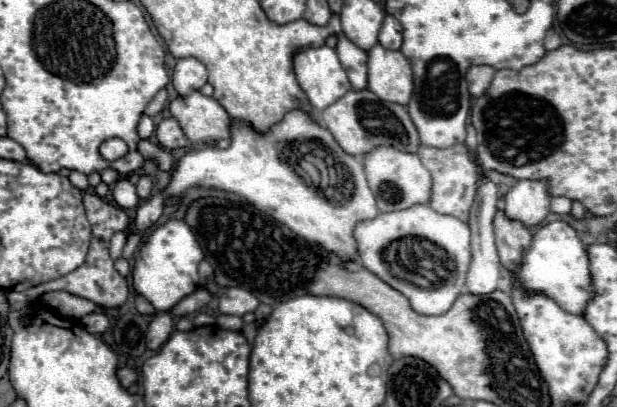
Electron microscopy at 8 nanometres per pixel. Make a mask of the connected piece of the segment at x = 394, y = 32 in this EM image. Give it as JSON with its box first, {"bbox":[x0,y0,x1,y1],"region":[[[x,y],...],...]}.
{"bbox":[378,16,402,50],"region":[[[394,16],[384,18],[378,42],[388,50],[400,50],[400,46],[402,46],[402,26],[398,24],[398,20]]]}

